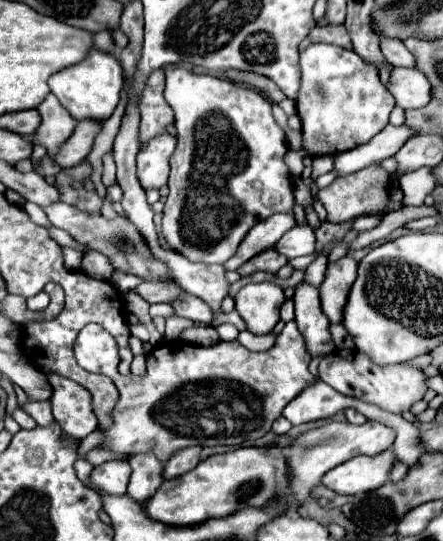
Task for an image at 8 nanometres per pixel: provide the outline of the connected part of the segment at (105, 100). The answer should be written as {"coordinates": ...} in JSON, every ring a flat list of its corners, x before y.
{"coordinates":[[93,49,89,57,83,59,83,63,73,65,69,69,63,69,55,73,49,79,49,89,51,93,59,99,59,103,75,117,77,121,83,119,93,119,93,121,105,121,111,117,119,103,119,91,123,85,123,69,119,61,113,55,101,53]]}

